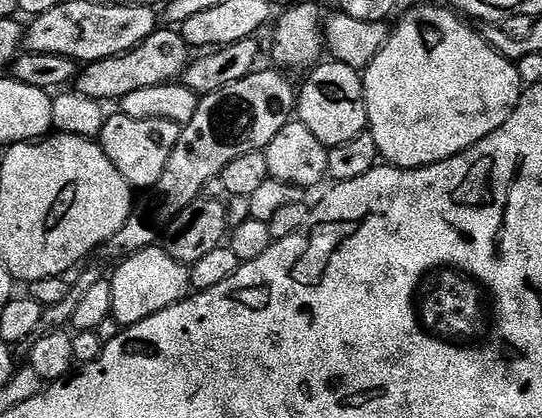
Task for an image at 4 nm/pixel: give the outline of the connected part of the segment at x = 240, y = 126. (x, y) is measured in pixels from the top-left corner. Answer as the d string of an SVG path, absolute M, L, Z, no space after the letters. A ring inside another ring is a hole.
M255 69L243 81L235 81L231 85L223 85L223 89L215 89L215 93L203 95L198 98L195 117L187 121L179 133L179 142L175 144L175 149L171 152L171 158L167 160L167 169L163 169L163 177L157 184L149 188L136 200L133 212L127 217L127 225L115 233L101 248L99 255L112 261L126 259L128 255L139 253L143 249L154 246L164 236L165 227L187 209L196 199L202 198L205 186L209 182L216 180L235 157L243 157L243 153L252 151L264 151L279 137L279 133L291 122L295 115L298 92L295 90L293 83L288 74L282 73L277 69L268 69L261 71Z

